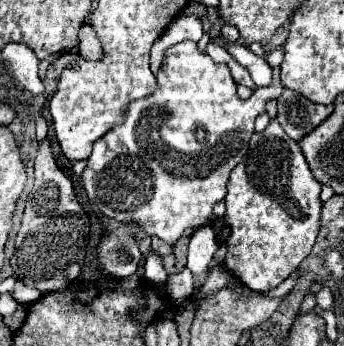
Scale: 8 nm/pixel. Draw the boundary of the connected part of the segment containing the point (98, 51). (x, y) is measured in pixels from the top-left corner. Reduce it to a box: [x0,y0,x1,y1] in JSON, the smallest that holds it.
[80,24,102,60]

